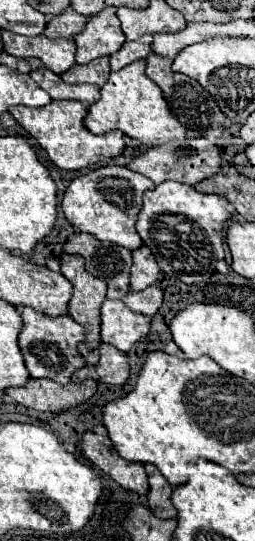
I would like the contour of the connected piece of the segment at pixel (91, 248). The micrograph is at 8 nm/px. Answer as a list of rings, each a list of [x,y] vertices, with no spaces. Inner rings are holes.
[[[74,233],[64,245],[66,253],[78,253],[86,261],[86,271],[106,281],[108,299],[122,299],[128,293],[132,253],[116,243],[102,243],[90,233]]]

